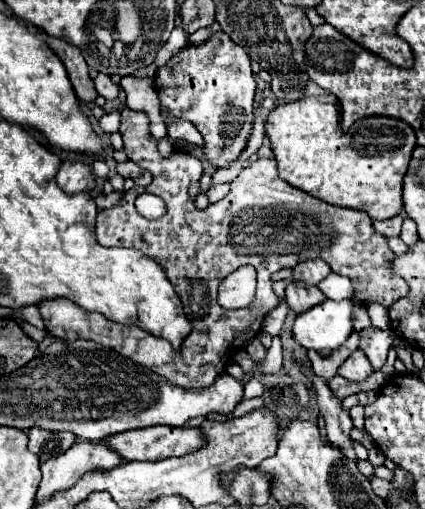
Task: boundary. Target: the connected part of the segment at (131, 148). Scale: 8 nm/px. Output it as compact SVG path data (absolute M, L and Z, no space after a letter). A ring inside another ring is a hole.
M125 108L121 112L119 132L123 136L123 152L127 154L127 158L131 162L135 162L137 166L149 170L151 176L153 176L153 182L147 188L135 186L131 190L125 190L123 198L113 208L99 212L99 216L97 216L97 222L99 222L97 224L97 240L103 246L117 246L119 244L119 246L125 246L125 248L137 248L137 250L145 252L149 258L157 260L163 266L169 282L175 286L175 292L179 294L179 298L185 306L185 314L191 320L193 330L183 340L181 350L173 350L171 344L163 338L149 336L147 332L143 332L135 326L115 324L115 322L111 322L111 320L107 320L105 316L99 316L99 314L87 314L77 304L71 304L71 300L49 300L49 302L39 304L39 312L41 312L41 318L45 320L45 328L51 336L61 338L61 340L69 340L69 342L79 340L79 338L81 340L93 340L93 342L109 348L109 350L121 352L123 356L135 360L137 364L141 364L145 368L151 368L155 374L171 380L171 384L177 384L177 386L183 386L183 388L207 388L225 370L233 352L239 350L241 346L245 346L251 338L255 338L261 332L265 316L277 306L277 296L271 296L271 274L279 272L281 268L295 268L295 264L305 262L309 258L321 258L331 266L331 270L335 274L347 276L351 280L351 284L355 288L355 298L363 304L377 302L377 304L389 308L393 302L407 296L407 292L409 292L407 282L401 276L397 276L391 268L391 260L393 260L395 254L387 246L387 238L373 228L373 220L359 210L349 210L349 208L325 204L323 200L311 198L307 192L289 186L287 182L283 182L277 176L277 164L275 164L273 158L255 160L249 168L243 168L241 174L231 182L231 190L223 200L207 206L205 210L197 210L191 204L187 188L201 178L201 162L187 152L175 152L171 158L163 158L157 150L157 140L153 136L149 136L147 116L139 114L139 112L131 112L129 108ZM145 192L163 198L165 208L167 208L163 218L145 220L135 210L135 198L139 194L145 194ZM243 264L251 264L259 274L257 296L251 302L251 306L247 306L247 308L225 310L217 304L217 288L223 282L223 278L227 278L231 272L235 272Z

